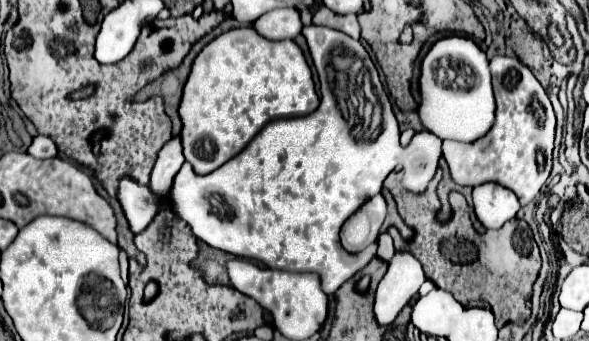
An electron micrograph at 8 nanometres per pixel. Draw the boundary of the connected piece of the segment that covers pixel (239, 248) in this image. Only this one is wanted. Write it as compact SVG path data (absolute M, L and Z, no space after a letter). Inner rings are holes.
M306 25L302 29L302 35L308 41L316 71L320 75L320 87L322 87L320 107L306 117L270 121L254 137L254 141L250 141L250 145L246 145L246 149L242 149L242 153L238 153L238 157L232 157L226 165L218 167L214 173L198 175L198 173L194 173L192 165L186 161L174 177L174 185L172 185L172 193L170 193L168 201L170 201L170 207L176 213L176 217L186 221L190 225L192 233L200 241L208 243L210 247L222 249L222 251L232 253L236 257L260 261L270 269L318 273L324 293L334 295L336 289L344 281L348 281L356 271L360 271L370 259L376 257L377 241L362 252L346 253L340 245L338 233L340 233L342 223L352 213L356 213L370 197L374 197L382 191L384 179L388 177L390 171L396 169L398 155L400 155L400 143L398 143L400 127L398 127L396 115L392 111L390 97L380 83L378 69L374 67L370 55L368 55L368 71L370 71L370 77L374 77L374 89L376 89L376 97L378 97L376 107L370 107L370 109L368 107L354 107L354 111L350 109L350 123L348 123L344 119L338 103L336 103L328 73L326 73L328 55L338 45L342 45L346 49L354 49L354 47L364 49L360 45L360 41L356 45L346 33L324 27L324 25ZM212 193L220 193L224 197L224 201L232 209L230 219L222 221L218 215L212 213L212 203L210 203Z

